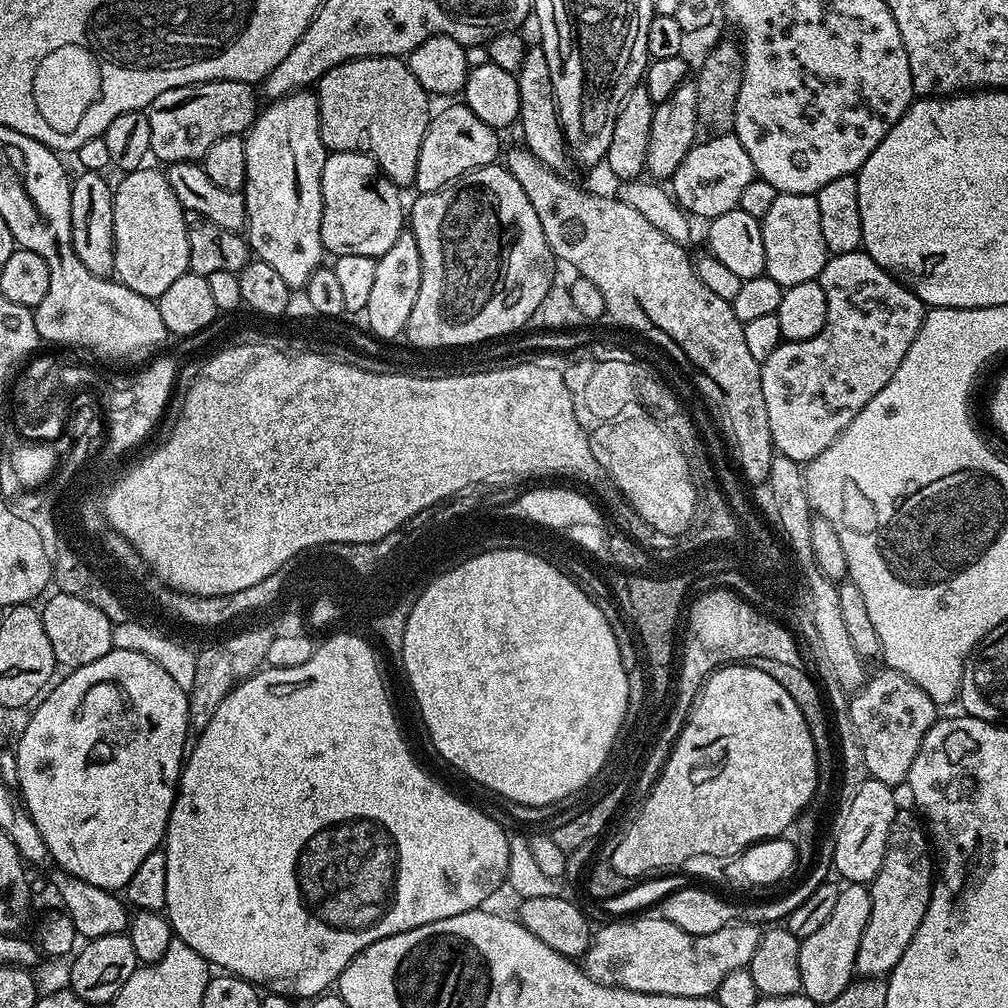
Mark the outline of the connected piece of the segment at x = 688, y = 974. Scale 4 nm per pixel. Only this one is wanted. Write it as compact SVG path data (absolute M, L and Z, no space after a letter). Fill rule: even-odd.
M640 914L635 918L620 918L615 921L617 924L595 929L592 943L582 957L584 972L594 978L594 982L646 994L712 996L718 986L722 986L722 978L726 978L726 974L734 974L734 970L747 968L750 958L754 958L754 950L758 950L761 929L755 923L730 923L712 934L695 936L684 933L674 923L664 920L660 914L644 915L648 914Z

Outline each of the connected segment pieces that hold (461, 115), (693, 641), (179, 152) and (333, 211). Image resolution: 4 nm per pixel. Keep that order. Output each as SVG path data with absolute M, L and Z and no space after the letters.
M457 102L449 108L444 108L440 113L433 115L428 122L426 130L426 138L422 138L422 150L418 153L418 174L416 175L416 183L414 185L417 193L433 192L439 188L444 188L465 176L467 172L472 172L476 168L484 168L488 164L497 163L500 152L500 140L497 129L486 126L486 122L482 122L482 118L478 118L478 114L474 114L474 110L470 110L467 104Z
M713 588L704 591L691 601L686 608L688 625L682 628L683 652L678 659L686 678L686 690L695 700L701 686L712 673L730 664L753 664L755 660L772 660L786 664L805 664L791 631L779 619L765 614L760 608L748 603L727 588Z
M208 80L205 84L187 84L166 90L166 94L158 94L158 98L154 98L154 102L146 109L150 122L151 155L164 160L165 165L177 164L183 160L203 161L206 150L210 150L218 138L239 136L251 128L258 115L256 96L252 91L253 85L237 80Z
M329 152L322 166L322 242L325 253L380 257L406 228L401 189L365 152Z

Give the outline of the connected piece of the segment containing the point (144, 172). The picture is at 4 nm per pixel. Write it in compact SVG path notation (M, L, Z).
M141 166L135 168L133 172L125 172L119 178L120 185L115 185L112 201L114 202L114 276L121 284L125 284L130 290L134 290L134 294L142 294L159 298L162 294L166 294L168 287L175 282L177 278L182 278L182 274L188 271L188 259L190 258L190 242L188 241L188 224L184 220L185 209L178 202L178 198L174 194L174 190L170 188L170 182L167 175L163 171L160 172L156 168L148 168L149 166Z

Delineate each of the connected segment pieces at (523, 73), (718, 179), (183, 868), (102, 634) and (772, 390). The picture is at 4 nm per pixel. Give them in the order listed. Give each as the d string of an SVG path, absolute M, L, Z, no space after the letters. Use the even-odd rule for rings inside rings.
M539 46L529 47L522 58L520 71L515 73L518 82L518 102L520 118L518 129L524 135L523 147L529 148L548 168L563 169L566 160L564 143L564 127L560 124L558 106L554 98L554 82L550 82L550 62L546 62L546 54Z
M712 134L693 144L686 158L682 158L682 166L678 166L670 178L670 191L685 213L711 222L718 214L726 214L737 207L742 190L755 179L754 162L750 162L750 154L746 154L736 135Z
M334 634L325 644L317 643L315 652L308 661L300 666L290 666L289 668L269 668L256 673L255 676L249 676L241 679L240 683L233 688L232 692L214 710L214 718L210 718L210 726L202 730L202 734L196 740L196 745L187 753L186 759L182 765L180 782L176 794L176 801L172 803L172 813L168 819L168 831L165 835L162 850L166 854L166 902L164 908L168 917L169 924L175 939L186 942L190 950L198 950L202 958L207 960L209 965L218 967L225 973L238 976L241 980L247 980L269 993L287 994L297 1001L317 996L325 995L328 988L339 981L342 970L357 954L366 950L374 942L382 938L390 938L394 934L402 934L406 930L414 930L418 926L426 926L430 922L438 922L442 918L454 918L454 914L463 912L475 912L479 909L480 903L485 901L494 890L497 890L500 883L508 879L508 863L510 862L510 846L508 845L509 833L504 832L504 828L492 816L487 816L480 808L475 808L472 804L467 804L460 796L455 796L452 792L447 792L438 781L432 776L427 776L420 769L418 761L412 757L412 752L408 749L408 744L404 741L404 736L400 733L400 724L396 721L396 712L392 709L392 704L388 701L388 692L384 689L384 680L380 677L380 668L376 665L376 656L372 653L372 648L367 639L360 634Z
M59 590L53 593L52 597L49 595L43 601L45 604L40 608L40 617L42 626L46 626L54 658L61 669L71 670L98 662L98 658L112 651L112 623L106 614L102 614L102 610L98 610L98 606L90 606L90 602L85 602L83 598L74 598L74 594Z
M863 250L829 255L819 282L826 294L826 326L809 340L782 342L760 366L772 447L779 455L801 466L806 466L830 447L842 430L854 422L862 406L866 406L866 402L894 378L898 366L902 366L902 358L906 358L906 350L910 350L914 338L918 338L926 311L925 304L905 284L882 270L882 266Z

